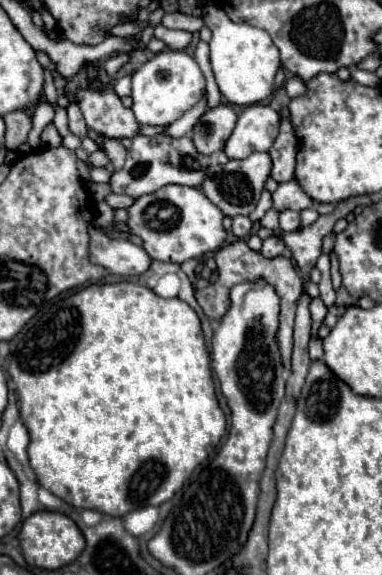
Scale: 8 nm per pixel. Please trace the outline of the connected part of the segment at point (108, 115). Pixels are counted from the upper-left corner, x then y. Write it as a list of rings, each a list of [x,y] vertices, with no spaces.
[[[109,83],[103,91],[89,91],[79,87],[75,97],[89,129],[101,133],[103,137],[117,139],[133,139],[139,135],[141,125],[137,123],[133,111],[123,107],[119,95],[113,89],[113,83]]]

